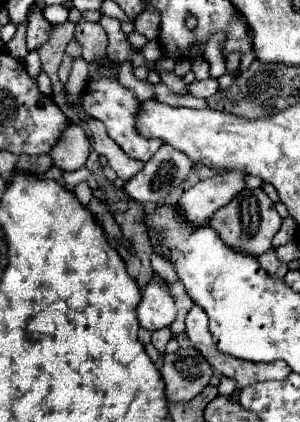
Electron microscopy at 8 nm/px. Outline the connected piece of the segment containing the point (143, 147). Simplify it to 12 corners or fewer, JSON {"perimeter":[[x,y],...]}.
{"perimeter":[[117,78],[87,82],[83,110],[141,162],[161,148],[135,128],[139,100]]}

